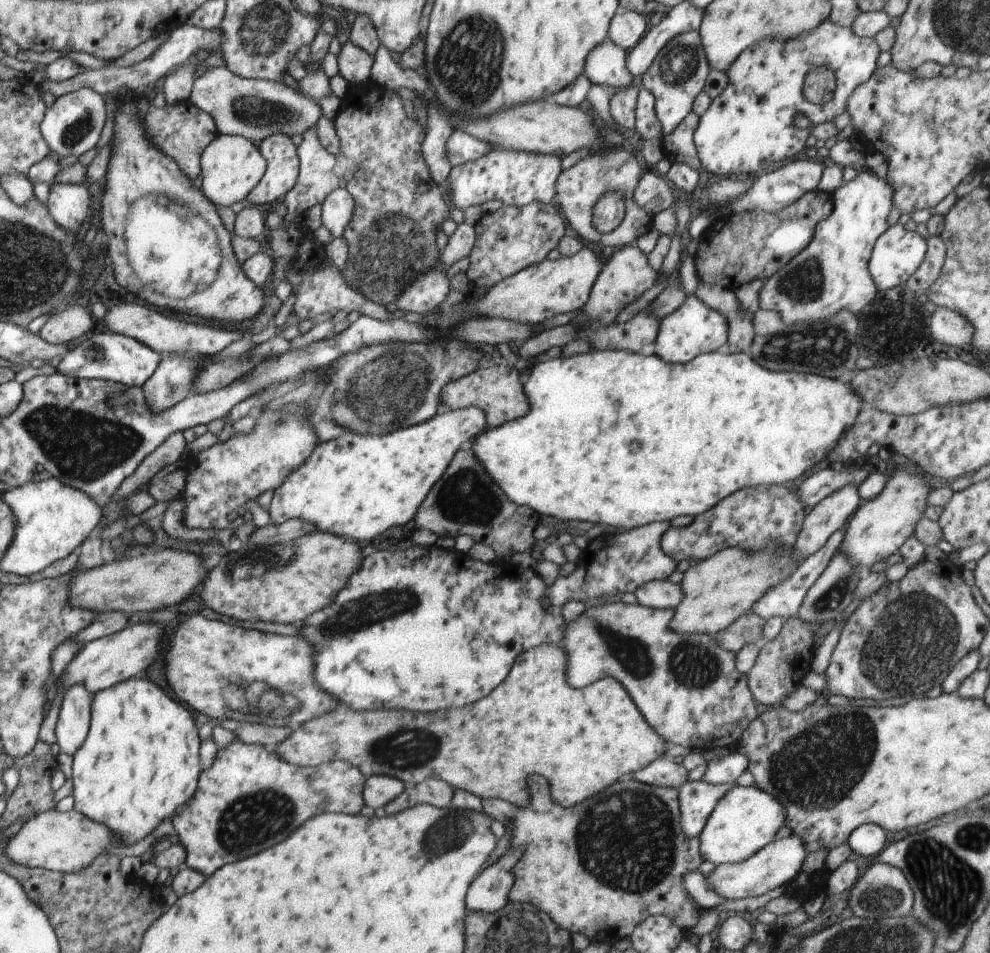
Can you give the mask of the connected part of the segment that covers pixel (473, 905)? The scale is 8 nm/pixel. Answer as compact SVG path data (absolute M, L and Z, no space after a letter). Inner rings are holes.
M509 848L504 856L487 866L468 887L466 908L468 912L494 913L502 910L509 901L509 892L514 886L514 874L510 870L516 866L514 860L522 858L522 848Z

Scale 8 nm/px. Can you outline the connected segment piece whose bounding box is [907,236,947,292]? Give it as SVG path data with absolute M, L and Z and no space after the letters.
M930 236L926 239L927 251L922 264L916 269L916 272L907 280L907 286L910 290L927 290L930 288L942 272L945 254L944 241L939 236Z

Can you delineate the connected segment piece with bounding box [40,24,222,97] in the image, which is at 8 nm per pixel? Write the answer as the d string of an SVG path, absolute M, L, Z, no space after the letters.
M184 24L173 29L167 40L164 40L164 43L146 60L128 67L110 65L106 68L100 68L100 70L84 69L83 72L79 72L74 78L69 78L59 83L45 80L44 84L40 85L40 88L44 93L50 92L50 94L54 94L57 97L64 96L69 92L74 92L81 88L95 89L97 93L101 93L104 96L112 92L118 92L124 86L128 86L130 90L144 88L149 84L156 84L162 76L165 77L170 72L174 72L174 69L182 66L182 64L193 61L196 53L199 51L221 52L222 46L220 44L222 44L222 30L220 28L208 30L208 28Z

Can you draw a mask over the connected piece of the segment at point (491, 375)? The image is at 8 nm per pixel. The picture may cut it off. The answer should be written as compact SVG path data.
M506 363L480 366L472 374L454 380L442 388L442 392L440 392L441 410L454 410L470 406L482 408L486 414L489 429L498 428L512 420L518 420L518 418L530 414L530 402L528 402L528 396L524 394L524 384L520 382L519 376L518 370L509 367Z

